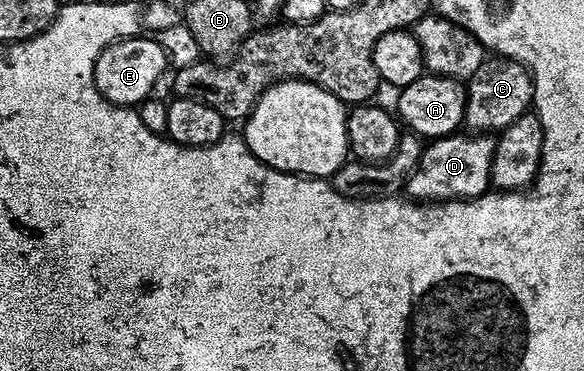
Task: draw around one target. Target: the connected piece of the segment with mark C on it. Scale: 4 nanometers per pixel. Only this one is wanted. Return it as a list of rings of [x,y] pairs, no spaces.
[[[498,55],[484,60],[465,85],[467,106],[463,125],[479,135],[495,135],[532,108],[535,82],[530,69],[519,61],[508,61]]]

